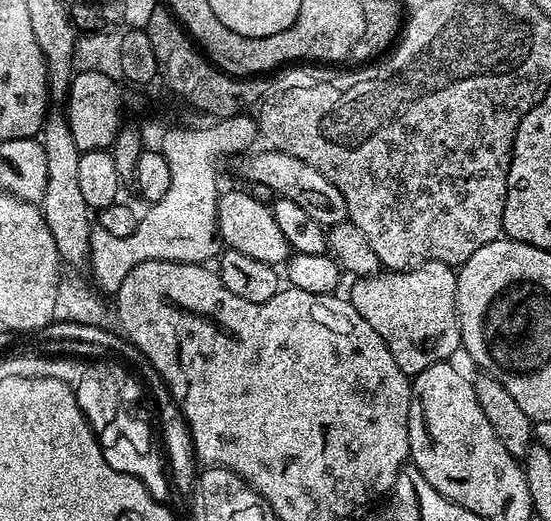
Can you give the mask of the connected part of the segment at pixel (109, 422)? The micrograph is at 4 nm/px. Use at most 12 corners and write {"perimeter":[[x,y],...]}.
{"perimeter":[[96,362],[72,387],[118,473],[148,472],[123,438],[139,379]]}

